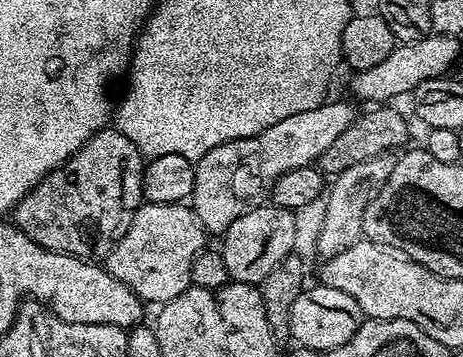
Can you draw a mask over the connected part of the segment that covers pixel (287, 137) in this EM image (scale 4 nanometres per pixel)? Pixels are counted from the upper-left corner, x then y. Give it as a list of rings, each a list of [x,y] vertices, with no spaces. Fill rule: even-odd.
[[[326,100],[318,108],[310,108],[310,112],[297,112],[294,116],[286,116],[286,120],[278,120],[278,124],[270,124],[270,128],[249,138],[218,144],[218,148],[210,148],[206,156],[195,159],[196,175],[190,205],[196,213],[196,219],[203,224],[209,235],[223,235],[224,230],[230,228],[234,220],[238,220],[238,216],[252,209],[263,199],[260,198],[263,194],[265,197],[266,192],[271,191],[273,182],[280,174],[319,163],[322,152],[326,152],[326,148],[330,148],[330,144],[334,144],[334,140],[338,140],[338,136],[342,136],[342,132],[346,132],[346,128],[350,128],[350,124],[358,117],[358,110],[351,106],[351,101],[332,101]]]

